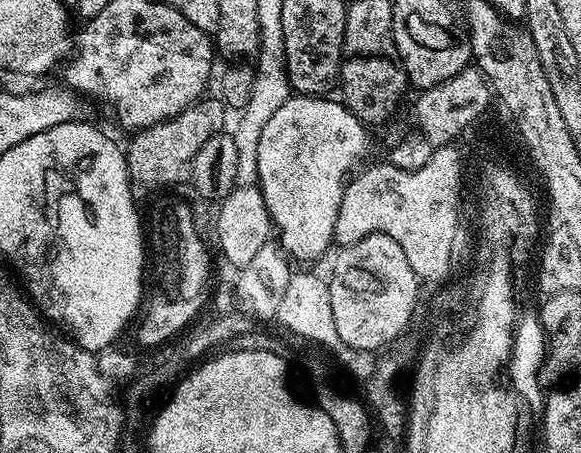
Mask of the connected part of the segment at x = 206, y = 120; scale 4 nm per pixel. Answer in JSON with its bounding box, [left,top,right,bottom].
[126,97,225,194]

